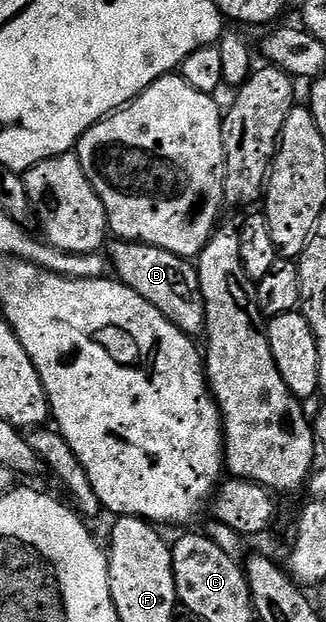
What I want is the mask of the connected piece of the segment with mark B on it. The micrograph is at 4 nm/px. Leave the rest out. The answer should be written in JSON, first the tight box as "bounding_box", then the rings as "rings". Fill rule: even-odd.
{"bounding_box":[106,240,206,336],"rings":[[[116,240],[113,243],[112,247],[110,247],[111,245],[107,247],[106,253],[112,260],[115,277],[119,281],[125,282],[134,292],[138,292],[138,296],[142,296],[142,300],[154,304],[154,308],[158,308],[158,312],[162,312],[162,316],[166,316],[166,320],[173,322],[182,333],[189,336],[203,335],[206,330],[206,304],[200,287],[199,269],[189,259],[180,258],[174,252],[166,252],[162,248],[151,246],[145,242]]]}

